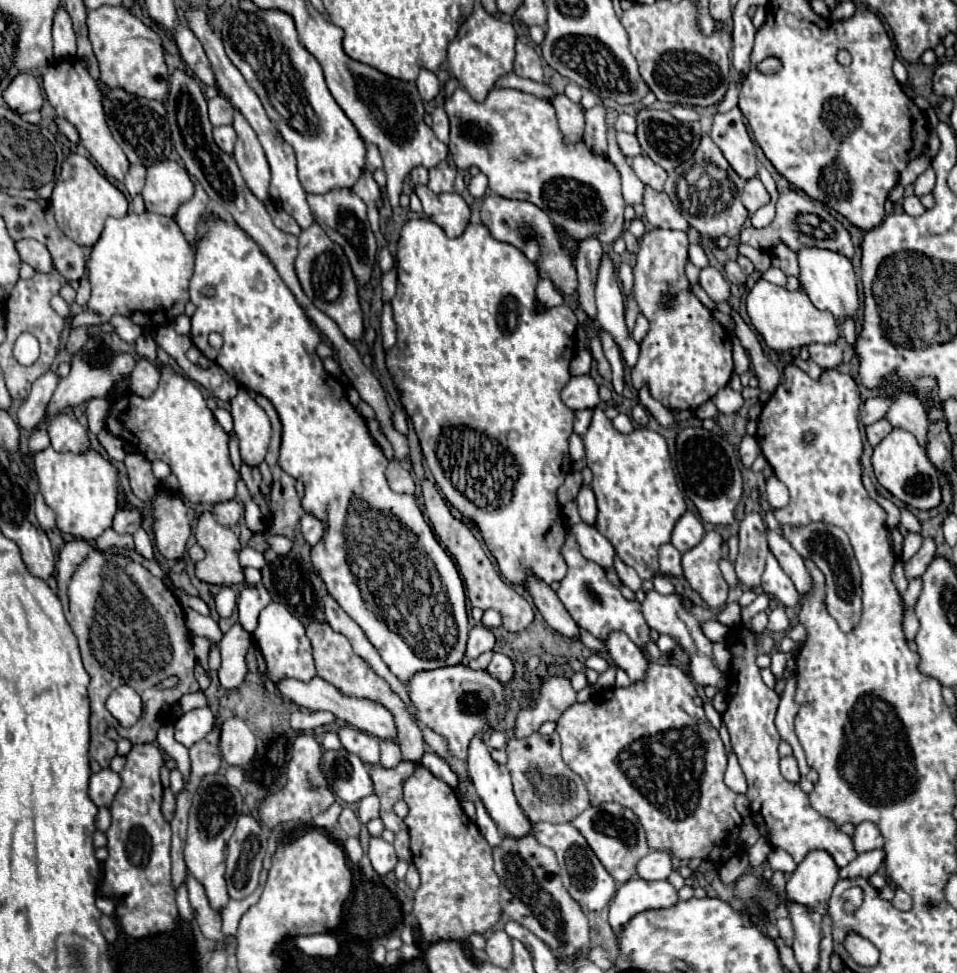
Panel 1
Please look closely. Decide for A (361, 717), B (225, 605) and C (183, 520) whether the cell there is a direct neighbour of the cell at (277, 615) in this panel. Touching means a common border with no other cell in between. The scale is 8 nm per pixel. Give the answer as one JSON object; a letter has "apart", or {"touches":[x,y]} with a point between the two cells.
{"A":{"touches":[294,678]},"B":"apart","C":"apart"}

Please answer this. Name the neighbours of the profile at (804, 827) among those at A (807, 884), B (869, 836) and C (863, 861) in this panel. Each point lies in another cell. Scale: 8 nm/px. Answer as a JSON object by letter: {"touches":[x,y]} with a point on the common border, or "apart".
{"A":{"touches":[826,852]},"B":{"touches":[853,846]},"C":{"touches":[849,862]}}

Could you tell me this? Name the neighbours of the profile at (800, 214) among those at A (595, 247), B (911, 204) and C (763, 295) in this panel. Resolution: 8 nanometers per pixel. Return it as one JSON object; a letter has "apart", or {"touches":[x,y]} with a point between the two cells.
{"A":"apart","B":"apart","C":"apart"}

